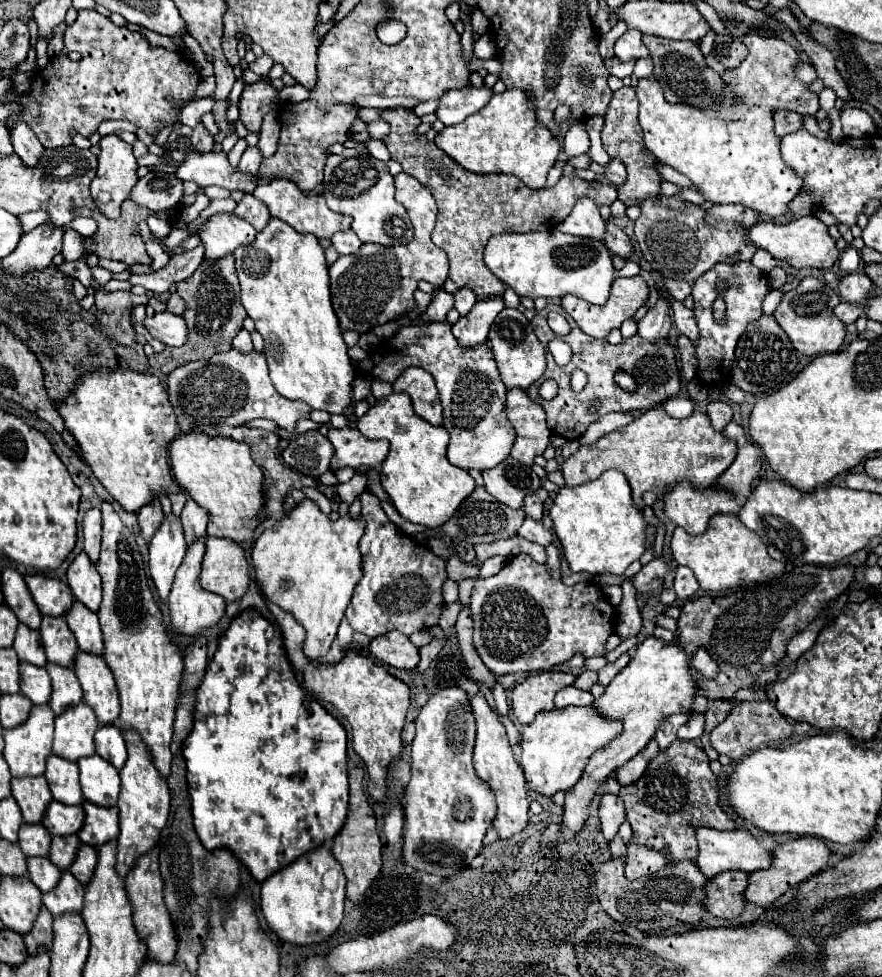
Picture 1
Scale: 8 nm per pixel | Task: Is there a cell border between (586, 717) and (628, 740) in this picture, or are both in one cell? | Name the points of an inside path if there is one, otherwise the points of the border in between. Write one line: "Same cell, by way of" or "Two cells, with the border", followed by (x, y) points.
Two cells, with the border (595, 754), (621, 735), (623, 722), (610, 720), (602, 716), (594, 708), (593, 704)

